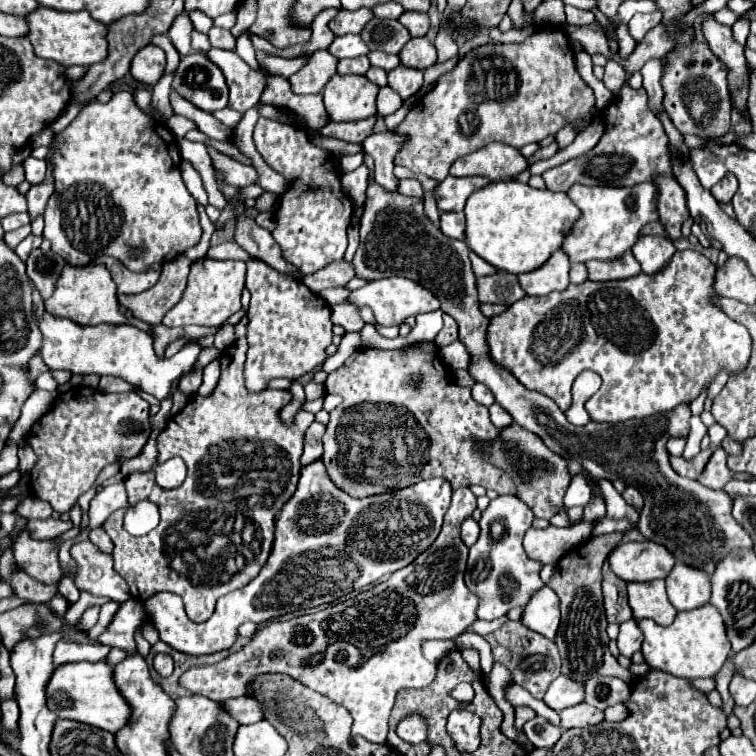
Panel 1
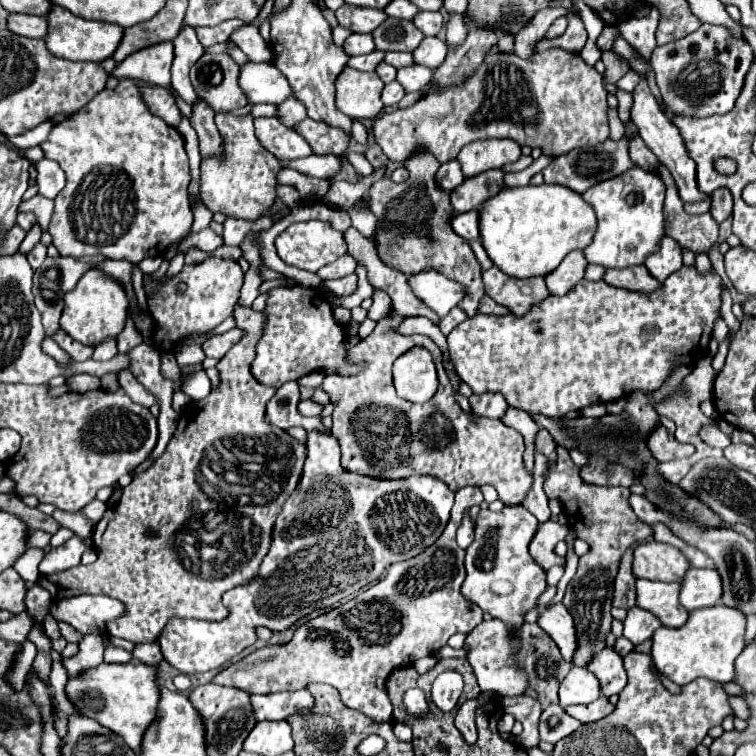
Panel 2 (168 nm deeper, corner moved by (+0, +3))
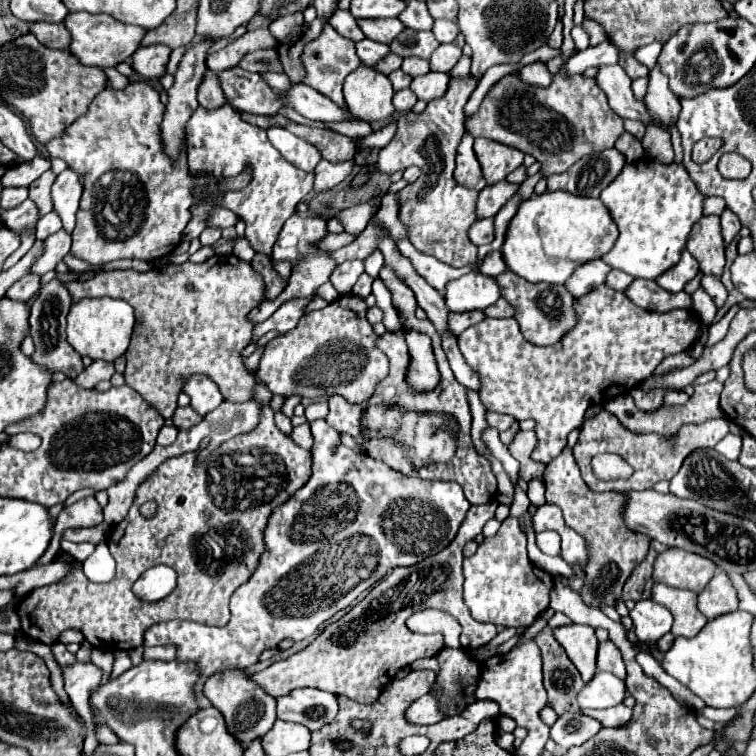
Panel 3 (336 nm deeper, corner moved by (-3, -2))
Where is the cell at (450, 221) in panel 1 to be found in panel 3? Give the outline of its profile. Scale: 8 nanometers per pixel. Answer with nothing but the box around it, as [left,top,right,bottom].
[469,219,495,245]

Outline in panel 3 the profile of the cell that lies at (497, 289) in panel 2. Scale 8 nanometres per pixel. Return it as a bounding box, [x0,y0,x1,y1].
[497,271,577,345]

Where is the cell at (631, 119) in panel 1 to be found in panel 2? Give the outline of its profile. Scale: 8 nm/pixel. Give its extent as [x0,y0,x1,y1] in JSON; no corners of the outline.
[542,122,638,194]

